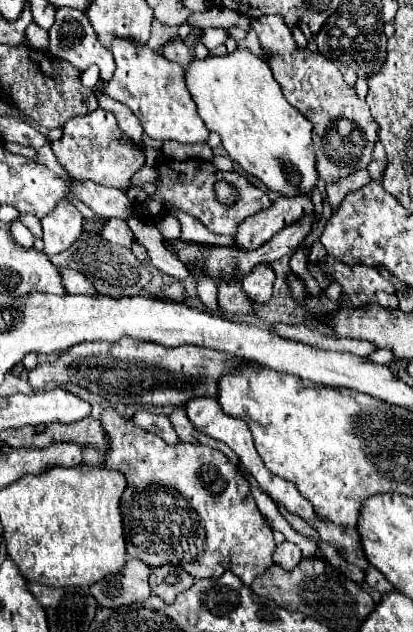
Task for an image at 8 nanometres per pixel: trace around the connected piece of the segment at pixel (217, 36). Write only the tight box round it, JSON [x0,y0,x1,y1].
[200,28,226,50]

